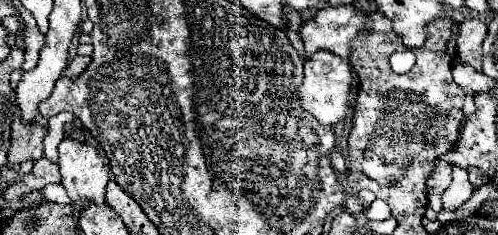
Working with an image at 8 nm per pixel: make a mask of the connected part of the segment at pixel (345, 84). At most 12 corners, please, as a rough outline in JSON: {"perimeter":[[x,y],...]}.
{"perimeter":[[314,52],[304,62],[302,108],[322,126],[344,120],[348,60]]}

